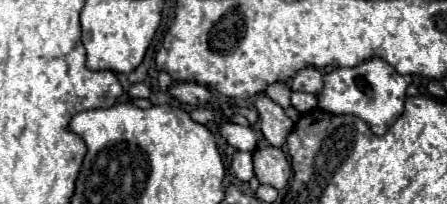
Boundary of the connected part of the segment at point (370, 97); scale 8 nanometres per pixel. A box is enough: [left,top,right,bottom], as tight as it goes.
[316,59,410,135]

